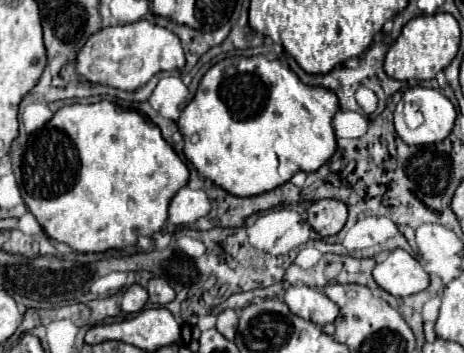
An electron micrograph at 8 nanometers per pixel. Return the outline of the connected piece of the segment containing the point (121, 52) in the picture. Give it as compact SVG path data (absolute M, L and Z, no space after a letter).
M138 20L134 24L104 28L102 32L94 34L94 38L90 38L78 52L76 70L82 80L132 92L146 84L154 74L182 70L184 64L184 50L174 32L154 26L148 20Z

